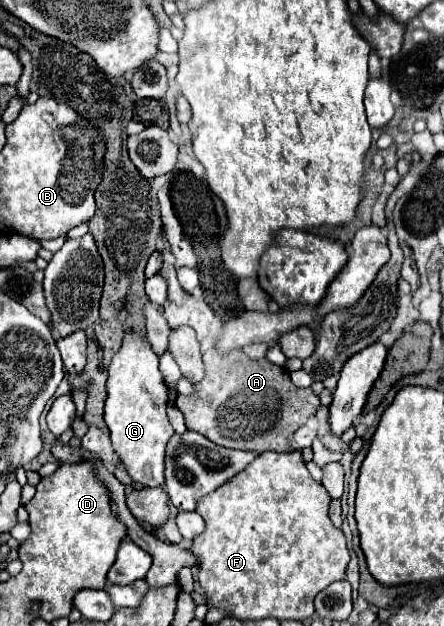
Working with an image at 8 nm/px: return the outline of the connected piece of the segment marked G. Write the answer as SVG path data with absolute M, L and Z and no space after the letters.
M125 335L119 353L109 365L105 423L111 431L111 443L119 459L125 463L129 477L139 487L165 485L165 445L175 433L167 413L167 387L159 371L159 359L151 351L149 341L139 335Z

